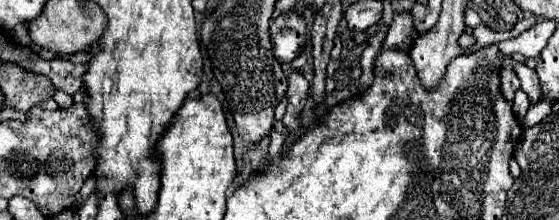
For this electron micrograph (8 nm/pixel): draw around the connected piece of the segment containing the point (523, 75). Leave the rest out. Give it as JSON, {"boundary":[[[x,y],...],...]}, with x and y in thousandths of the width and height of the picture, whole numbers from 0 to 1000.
{"boundary":[[[914,259],[900,268],[900,295],[921,314],[925,350],[932,359],[932,405],[943,423],[950,477],[964,468],[964,459],[968,459],[968,386],[964,386],[964,350],[961,350],[961,332],[957,332],[953,314],[946,314],[939,286],[925,286],[925,277],[918,277]]]}

